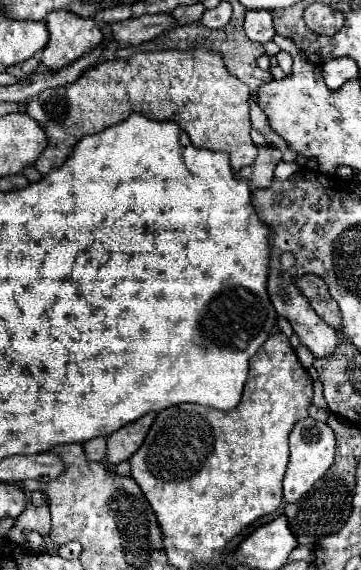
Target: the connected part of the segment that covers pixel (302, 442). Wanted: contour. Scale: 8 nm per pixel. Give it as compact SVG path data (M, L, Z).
M305 417L295 423L295 427L289 435L288 444L291 449L291 457L289 457L287 473L283 479L283 497L287 503L293 503L299 497L303 497L315 485L315 481L321 479L327 473L327 469L333 465L335 435L327 423L319 423L311 417Z

